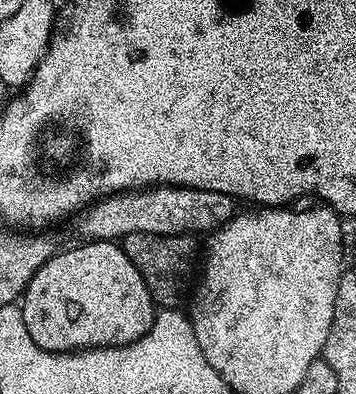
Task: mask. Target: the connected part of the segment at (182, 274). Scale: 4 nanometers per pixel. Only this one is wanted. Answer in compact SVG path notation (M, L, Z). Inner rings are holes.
M138 232L124 236L121 241L123 252L129 258L129 262L137 266L141 278L145 278L145 286L149 290L151 300L160 309L182 309L192 291L193 281L197 276L197 260L195 264L195 244L191 240L194 239L187 234L162 236Z

